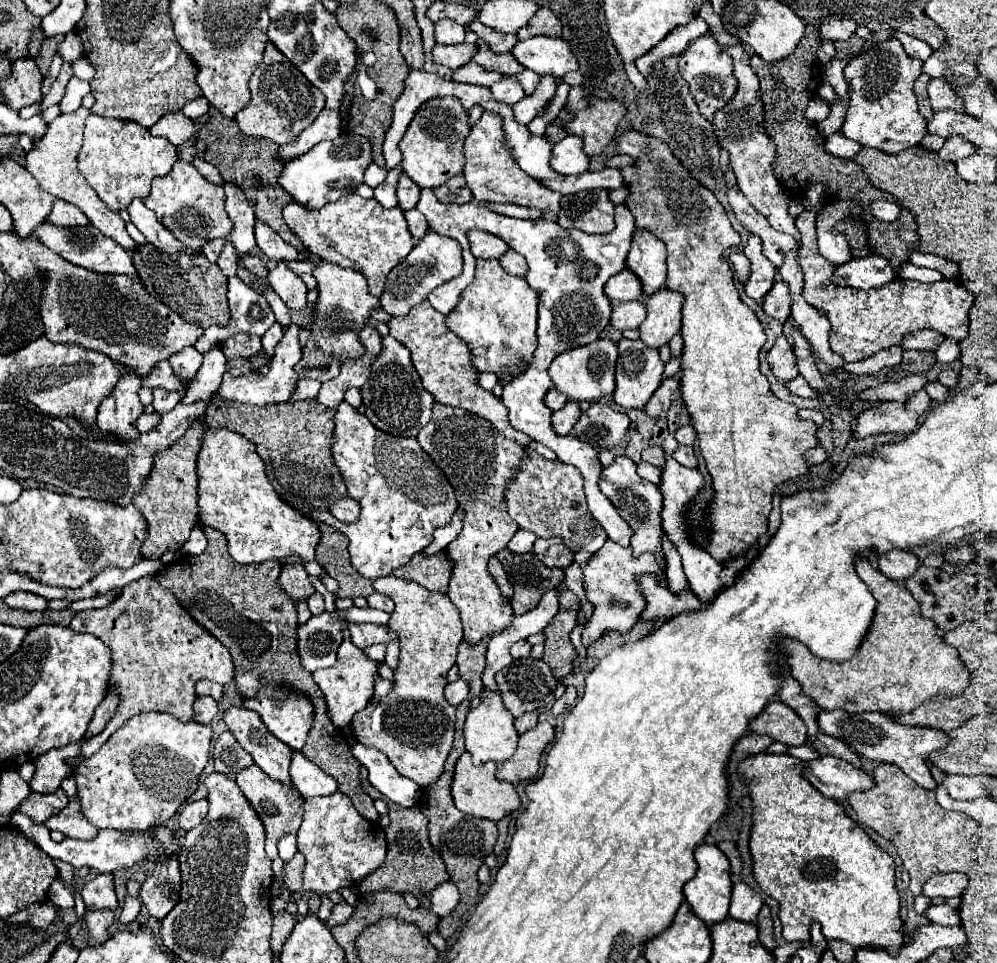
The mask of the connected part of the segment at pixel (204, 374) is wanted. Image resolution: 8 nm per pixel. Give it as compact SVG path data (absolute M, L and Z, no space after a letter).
M214 347L212 351L204 353L202 367L198 369L194 379L190 381L182 403L186 403L186 405L198 403L198 401L208 403L210 395L220 387L224 371L226 371L226 357L220 347Z

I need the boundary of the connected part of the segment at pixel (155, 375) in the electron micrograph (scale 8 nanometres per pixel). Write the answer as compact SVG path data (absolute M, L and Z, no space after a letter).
M160 361L158 365L154 365L154 369L150 371L150 377L146 377L146 381L142 385L150 387L150 389L162 387L166 391L184 391L182 379L174 375L168 361Z

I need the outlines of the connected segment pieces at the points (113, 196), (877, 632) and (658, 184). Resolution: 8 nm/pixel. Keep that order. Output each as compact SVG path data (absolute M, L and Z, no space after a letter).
M90 115L84 125L84 145L78 153L78 171L86 177L88 185L98 193L98 197L114 211L128 209L132 199L146 199L150 195L150 183L154 177L168 175L172 165L178 161L176 157L176 147L164 139L164 137L154 137L150 131L142 125L134 125L134 121L114 121L114 119L104 119L100 115Z
M866 557L856 559L856 573L868 585L868 589L872 591L878 605L876 605L876 611L872 617L872 625L852 659L836 663L836 661L828 661L828 659L820 659L820 657L812 655L810 649L804 647L804 643L798 643L798 639L782 637L782 641L780 641L784 661L792 669L790 673L794 675L794 679L800 681L802 693L808 695L810 699L814 699L820 709L828 709L828 711L844 709L848 713L862 713L862 711L910 713L920 703L928 701L930 697L934 697L938 693L958 695L960 691L964 691L964 687L968 685L970 673L962 665L958 651L954 647L946 645L944 639L938 635L934 621L924 619L920 615L920 605L918 605L918 601L914 601L912 593L906 591L906 587L902 583L896 583L896 581L888 579L884 573L880 573L878 569L874 569Z
M628 129L616 139L618 155L626 153L634 159L632 167L620 167L628 189L624 205L636 219L636 229L648 229L664 241L668 251L668 275L666 289L674 289L684 295L682 303L682 365L680 365L680 393L684 407L696 429L700 453L706 461L706 469L712 477L714 497L708 505L708 545L704 547L716 561L724 563L756 543L758 535L768 531L768 513L772 509L774 487L806 475L810 465L804 453L818 445L814 421L802 421L796 415L796 407L776 399L770 391L768 379L758 369L758 353L766 343L764 327L754 311L740 301L734 287L732 271L724 261L724 253L730 247L740 245L738 231L732 229L724 207L714 193L700 185L690 171L674 157L674 153L656 137Z

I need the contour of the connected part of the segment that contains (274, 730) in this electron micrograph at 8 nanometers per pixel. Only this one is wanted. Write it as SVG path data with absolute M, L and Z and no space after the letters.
M266 689L262 697L242 701L242 705L256 711L266 729L290 749L302 749L306 733L310 731L310 701L302 701L302 697L282 697L282 689L274 689L274 693Z

